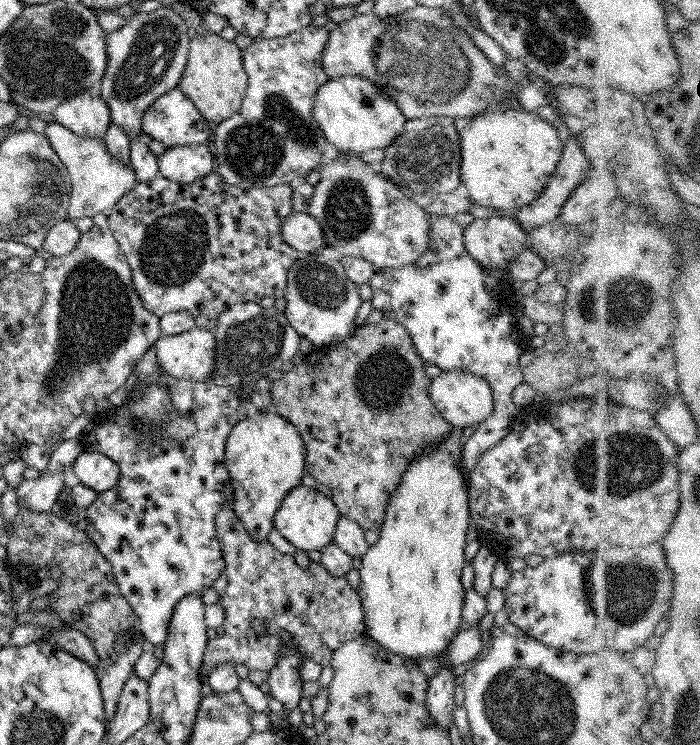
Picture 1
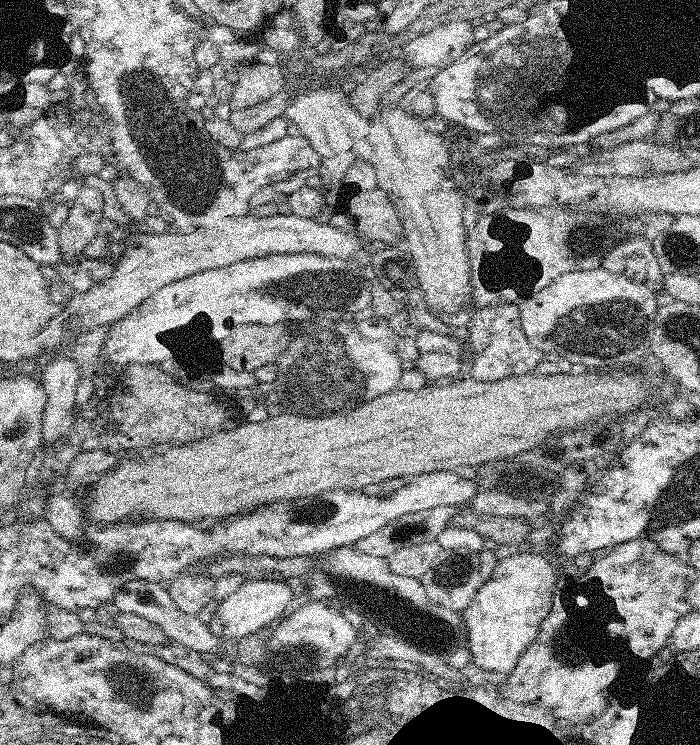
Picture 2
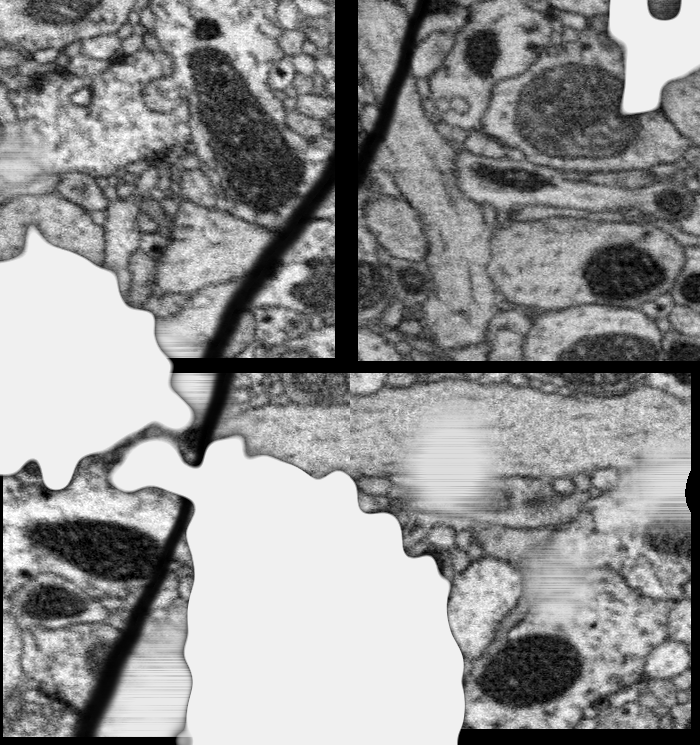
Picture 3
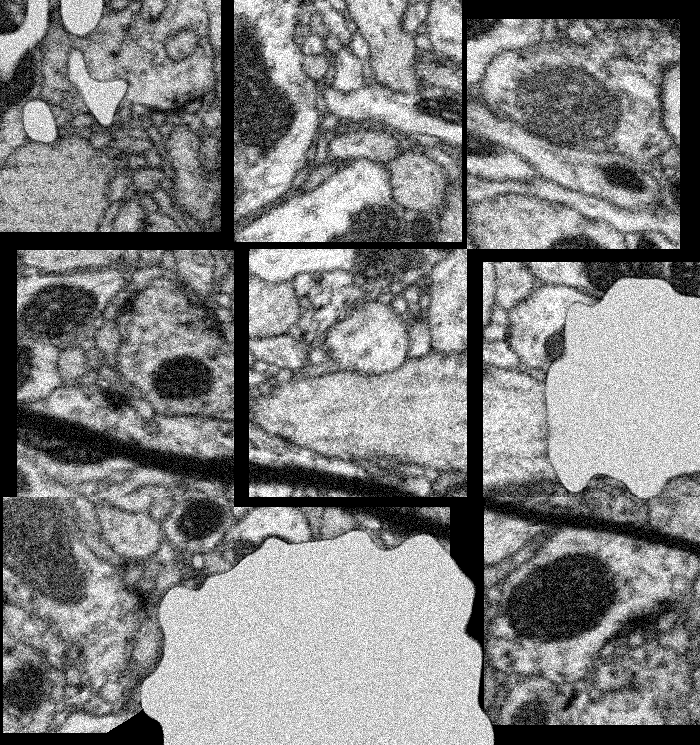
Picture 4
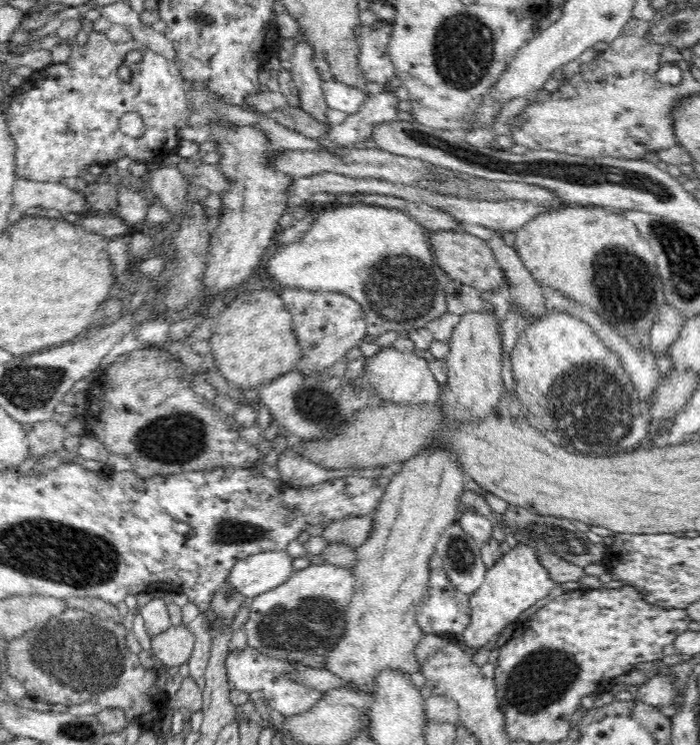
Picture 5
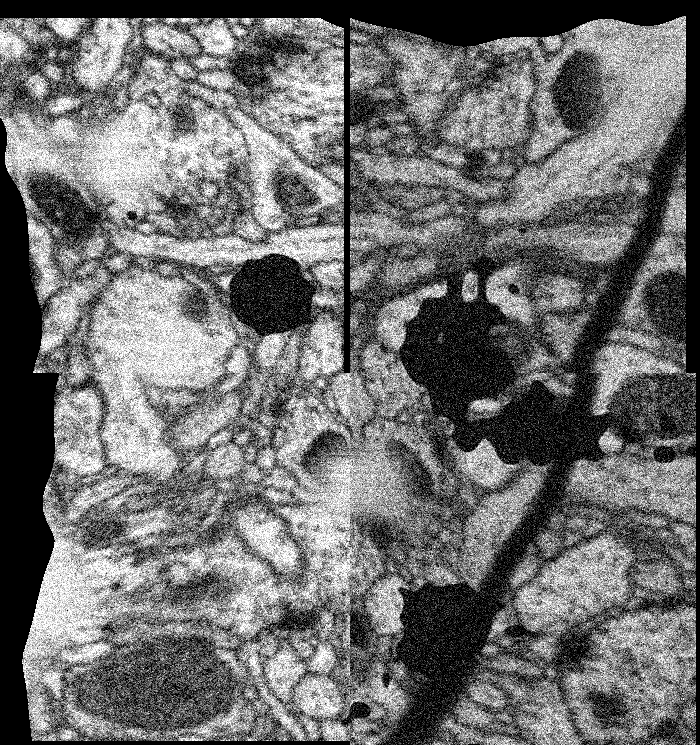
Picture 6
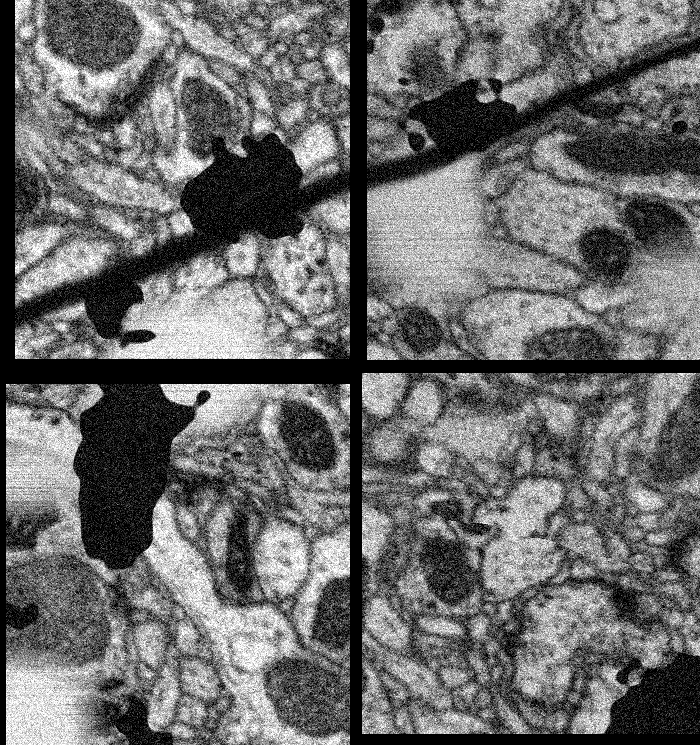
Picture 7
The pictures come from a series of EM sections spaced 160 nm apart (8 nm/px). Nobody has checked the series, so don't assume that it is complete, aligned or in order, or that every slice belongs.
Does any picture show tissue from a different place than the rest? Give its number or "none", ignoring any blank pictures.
1

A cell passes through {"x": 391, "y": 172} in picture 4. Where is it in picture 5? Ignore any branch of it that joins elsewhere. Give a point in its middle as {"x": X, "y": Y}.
{"x": 466, "y": 258}

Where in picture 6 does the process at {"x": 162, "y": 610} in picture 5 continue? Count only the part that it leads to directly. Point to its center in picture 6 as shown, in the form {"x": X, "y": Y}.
{"x": 285, "y": 670}

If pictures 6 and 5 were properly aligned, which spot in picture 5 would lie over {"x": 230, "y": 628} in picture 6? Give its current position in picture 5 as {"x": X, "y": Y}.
{"x": 104, "y": 590}

